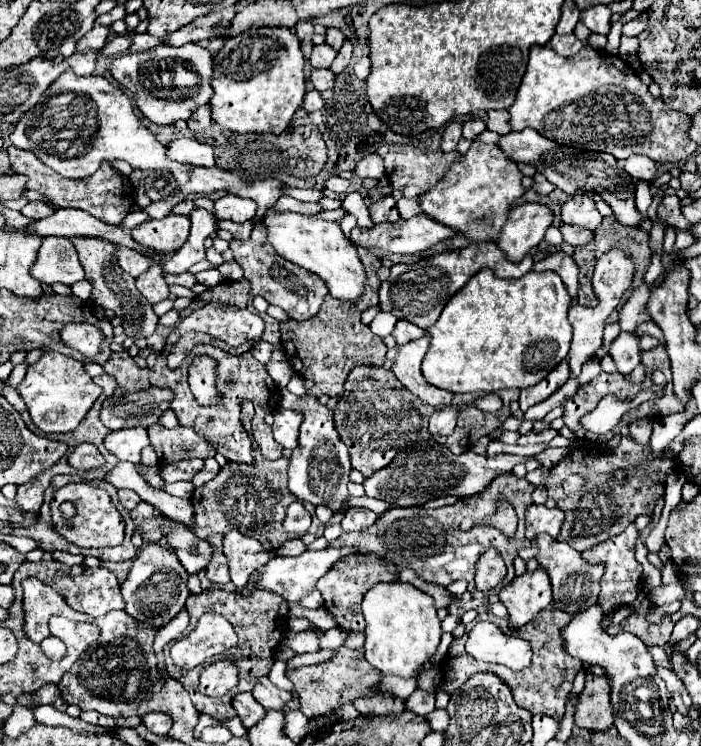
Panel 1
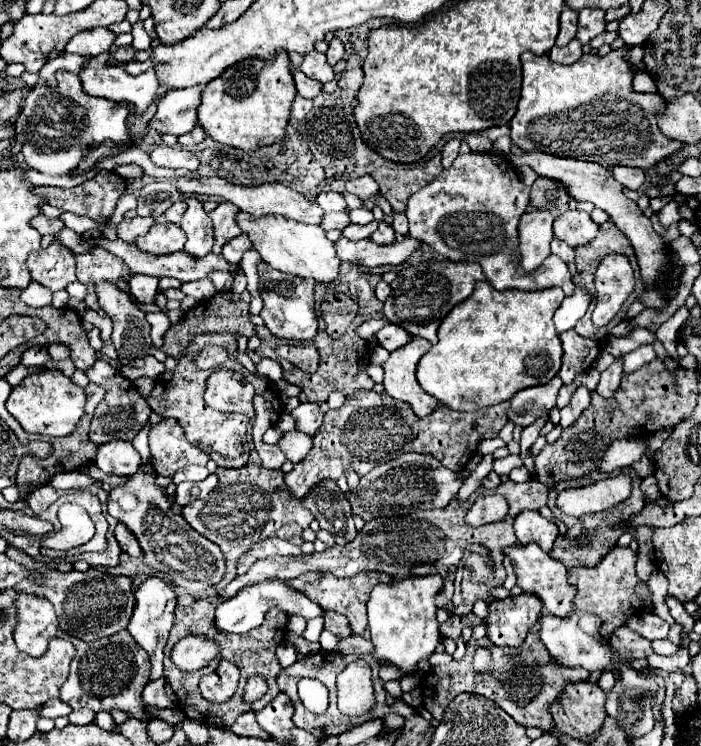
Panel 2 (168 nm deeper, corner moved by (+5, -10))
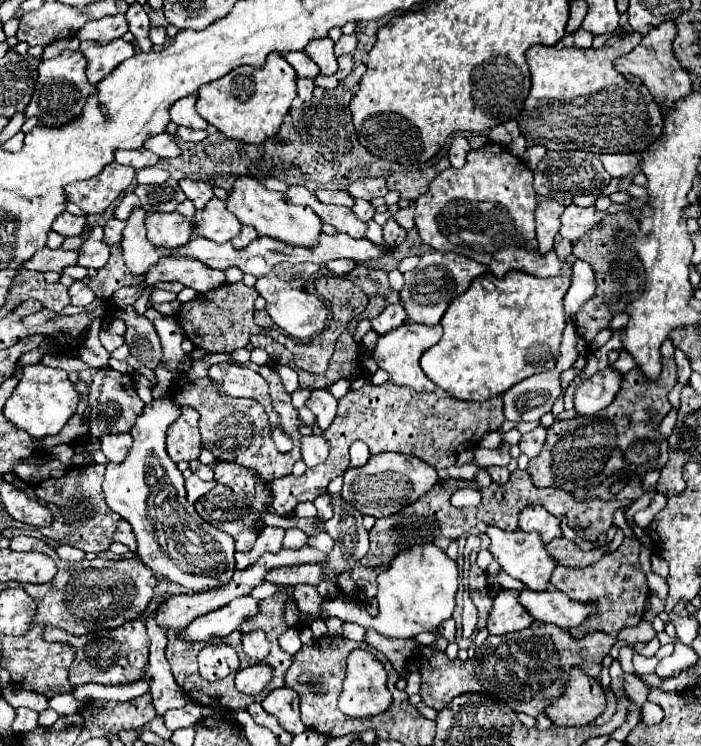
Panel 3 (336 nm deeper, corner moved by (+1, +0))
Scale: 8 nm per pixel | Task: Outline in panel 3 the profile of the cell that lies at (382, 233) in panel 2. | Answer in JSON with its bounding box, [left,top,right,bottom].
[383,218,407,248]

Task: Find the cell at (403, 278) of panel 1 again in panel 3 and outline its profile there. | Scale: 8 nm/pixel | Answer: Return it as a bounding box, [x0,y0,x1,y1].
[401,252,487,326]

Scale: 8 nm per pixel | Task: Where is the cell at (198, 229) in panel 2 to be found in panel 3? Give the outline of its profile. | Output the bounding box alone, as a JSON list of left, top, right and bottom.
[179,178,213,210]

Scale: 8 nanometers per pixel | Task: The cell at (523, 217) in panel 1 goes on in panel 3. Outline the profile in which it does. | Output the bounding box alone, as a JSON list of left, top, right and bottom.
[535,200,565,254]

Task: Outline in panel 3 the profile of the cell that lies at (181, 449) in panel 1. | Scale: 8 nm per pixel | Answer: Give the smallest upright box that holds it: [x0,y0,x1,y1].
[167,406,201,462]

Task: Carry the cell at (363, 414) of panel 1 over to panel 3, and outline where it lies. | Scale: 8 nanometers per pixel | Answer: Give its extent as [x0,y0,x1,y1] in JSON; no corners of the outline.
[269,382,505,516]

